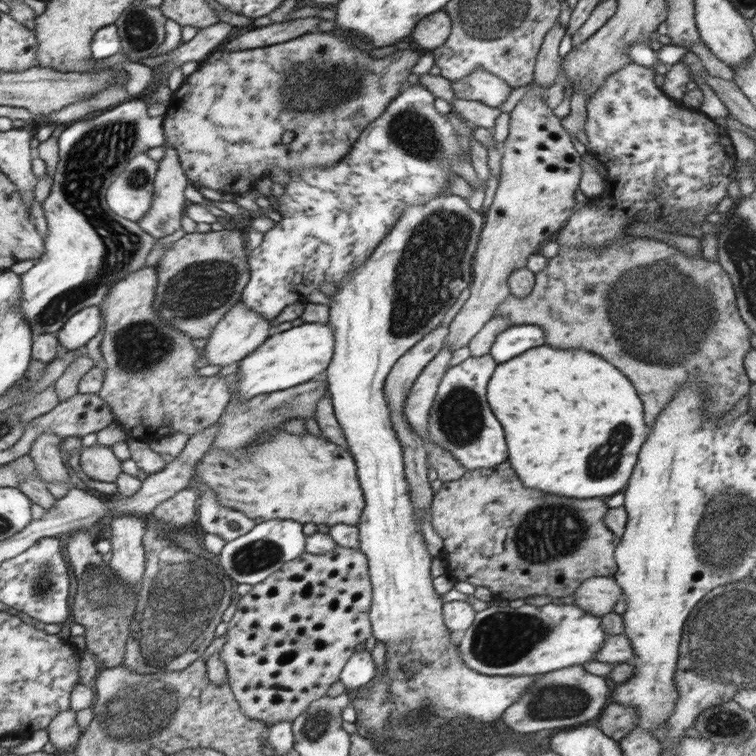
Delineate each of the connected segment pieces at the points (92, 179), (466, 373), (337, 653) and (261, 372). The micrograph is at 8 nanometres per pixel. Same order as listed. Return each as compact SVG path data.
M133 98L106 109L89 120L71 123L58 138L59 162L54 174L54 184L49 196L42 203L48 228L44 238L47 252L30 271L23 270L20 275L23 280L23 297L19 310L23 310L23 316L27 316L35 337L57 334L73 315L84 308L100 306L117 281L145 267L156 238L145 232L138 222L119 216L109 206L106 194L137 154L157 146L172 148L166 137L164 115L151 117L147 114L147 107L145 102Z
M488 352L480 357L467 357L447 369L438 385L438 397L434 401L427 421L427 433L433 445L452 454L465 470L497 467L505 458L503 430L485 402L485 384L495 368L495 360Z
M335 545L333 549L323 554L308 553L307 551L299 555L297 559L287 561L278 571L267 576L261 583L254 584L249 593L237 597L237 607L231 619L226 622L225 643L218 650L218 658L226 668L226 682L228 688L233 693L238 706L247 717L267 725L275 722L283 722L297 718L305 708L308 708L314 700L325 696L327 689L333 682L337 682L339 672L346 666L351 656L355 653L357 644L363 644L371 636L371 624L369 624L369 606L371 606L371 584L368 577L367 557L365 553L359 551L358 547L343 547Z
M305 322L271 335L251 354L243 357L235 369L236 382L232 392L237 403L255 396L283 391L296 385L322 377L334 354L334 333L328 323Z

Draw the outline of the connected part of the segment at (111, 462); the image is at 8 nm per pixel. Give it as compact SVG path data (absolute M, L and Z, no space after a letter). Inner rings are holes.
M95 444L81 450L80 468L97 482L117 482L123 468L121 460L113 454L110 447Z

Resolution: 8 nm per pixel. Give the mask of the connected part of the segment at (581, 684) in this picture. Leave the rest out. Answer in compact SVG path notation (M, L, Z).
M571 665L539 675L527 691L523 691L519 699L503 711L502 720L515 733L521 734L583 725L583 722L591 722L591 718L601 712L607 696L609 688L605 677L587 674L581 665Z

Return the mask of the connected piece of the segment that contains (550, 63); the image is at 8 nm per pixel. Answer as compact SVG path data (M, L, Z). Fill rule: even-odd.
M554 24L550 32L543 40L541 50L538 51L537 62L534 66L534 78L532 82L549 88L551 84L559 80L559 54L557 53L557 46L559 45L565 28L561 28L559 24Z

